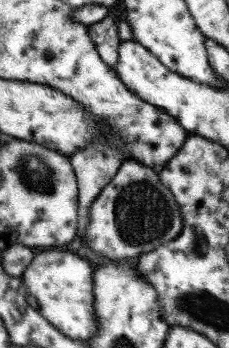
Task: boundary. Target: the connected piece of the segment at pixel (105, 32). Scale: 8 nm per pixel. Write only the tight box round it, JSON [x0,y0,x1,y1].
[87,16,121,68]

